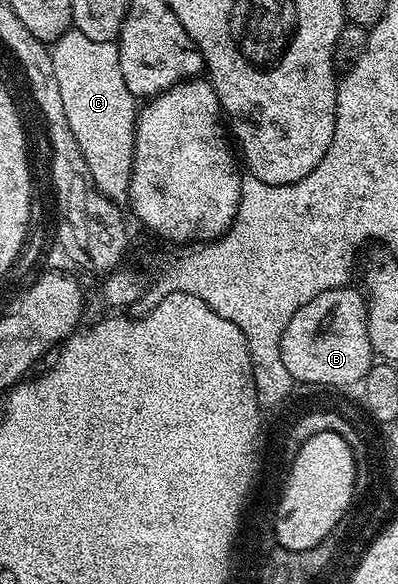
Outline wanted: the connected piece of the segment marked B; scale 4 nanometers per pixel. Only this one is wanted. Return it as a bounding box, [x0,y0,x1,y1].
[284,289,373,387]

